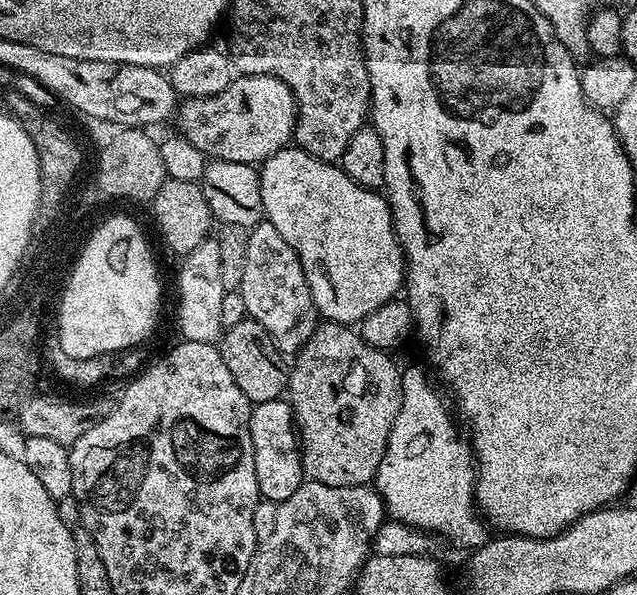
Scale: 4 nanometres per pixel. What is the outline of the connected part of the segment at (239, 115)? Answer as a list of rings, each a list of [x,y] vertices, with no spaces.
[[[239,75],[224,91],[217,93],[213,97],[184,98],[177,107],[177,127],[197,129],[197,149],[201,149],[201,153],[212,160],[220,159],[221,161],[237,161],[238,163],[262,165],[266,159],[273,157],[273,153],[277,153],[281,148],[288,146],[292,142],[295,134],[295,98],[289,87],[277,77],[269,77],[268,75]]]

